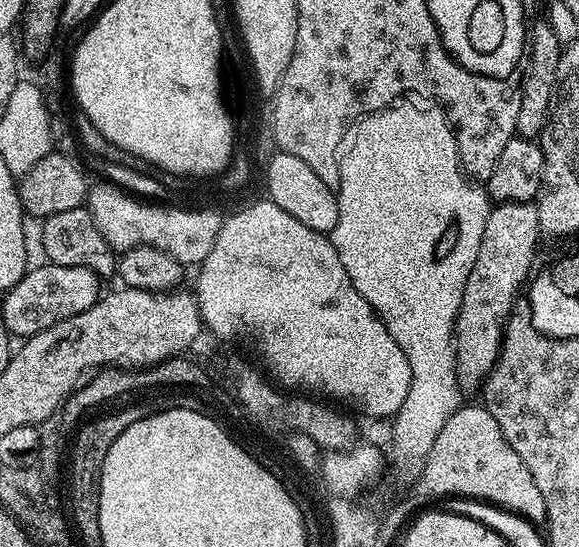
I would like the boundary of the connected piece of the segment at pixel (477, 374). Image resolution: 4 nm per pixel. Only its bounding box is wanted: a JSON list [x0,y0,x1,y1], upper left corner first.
[453,202,541,393]

